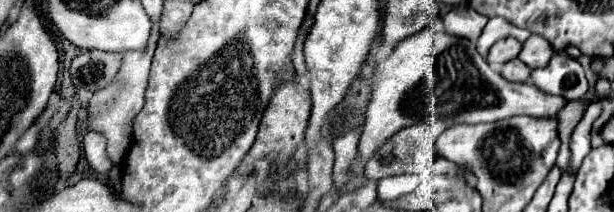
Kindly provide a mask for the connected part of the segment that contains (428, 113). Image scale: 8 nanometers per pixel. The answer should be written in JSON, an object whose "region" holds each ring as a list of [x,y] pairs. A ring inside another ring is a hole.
{"region":[[[430,24],[426,30],[418,30],[418,34],[398,42],[398,46],[394,46],[394,50],[376,66],[372,100],[358,144],[358,158],[350,172],[362,176],[366,162],[382,142],[410,124],[420,124],[420,120],[446,130],[452,124],[496,122],[516,114],[554,118],[564,104],[566,98],[544,94],[530,82],[508,82],[500,72],[490,68],[470,40],[446,34]]]}

